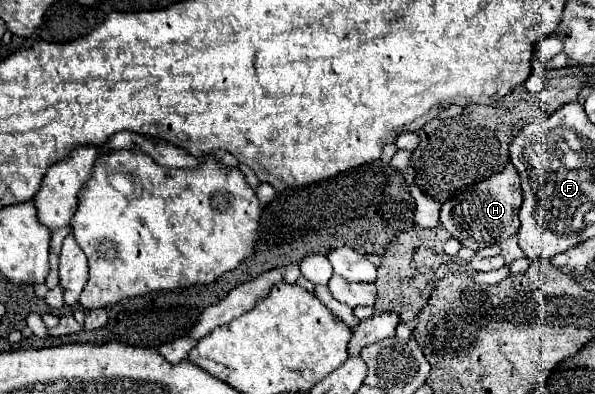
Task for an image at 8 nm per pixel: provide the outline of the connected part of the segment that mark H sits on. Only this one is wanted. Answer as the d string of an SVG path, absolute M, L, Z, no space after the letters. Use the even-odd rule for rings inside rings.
M507 164L499 174L493 174L489 176L489 180L485 180L483 190L479 190L479 186L473 186L445 200L441 204L441 224L463 246L481 250L485 246L503 242L505 238L513 236L519 230L517 214L519 214L521 202L523 202L523 196L521 196L521 182L519 182L517 170L511 164Z

